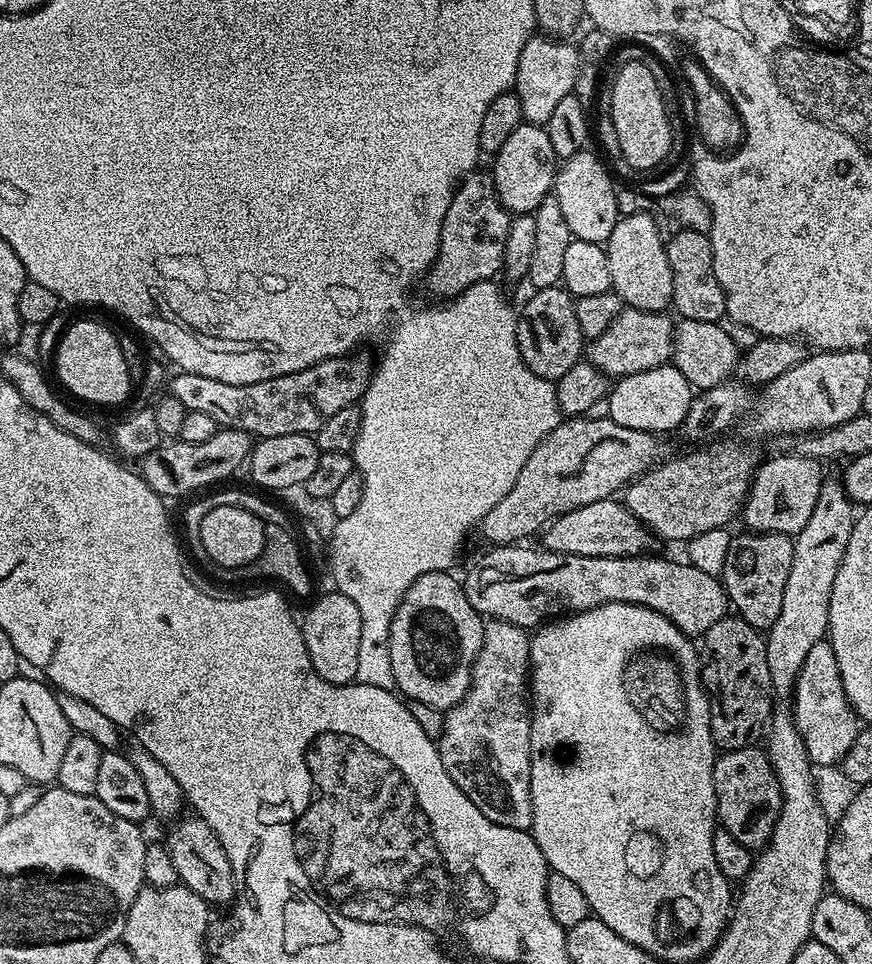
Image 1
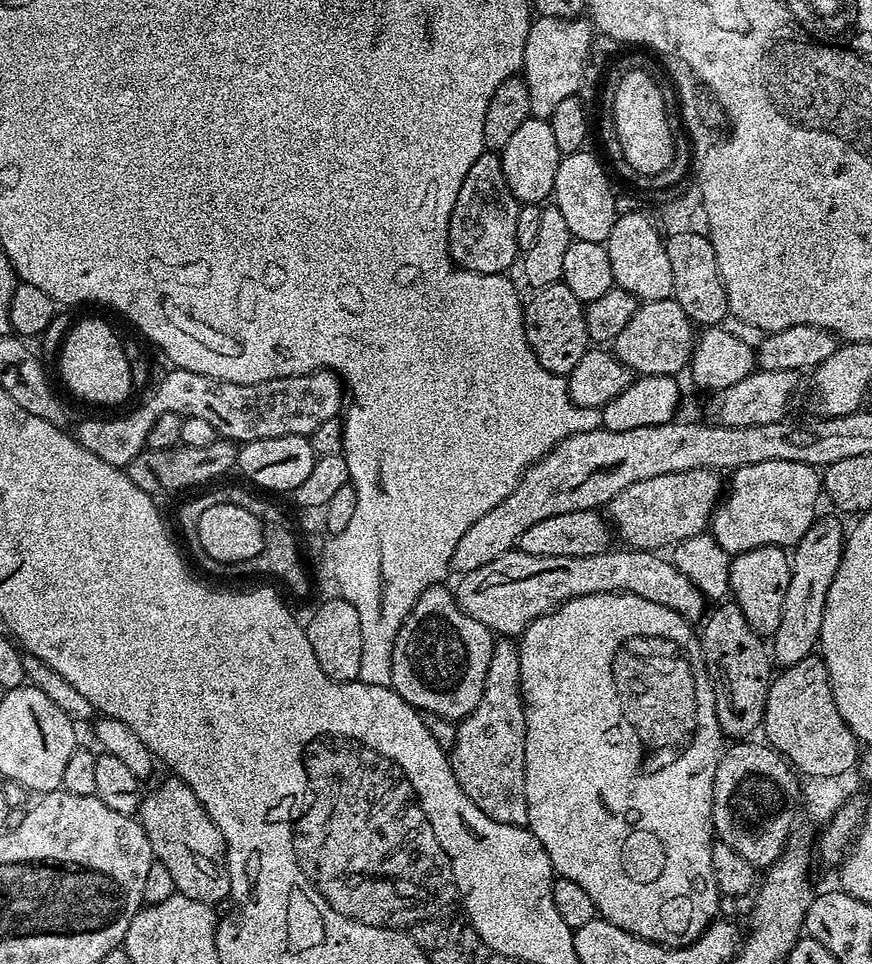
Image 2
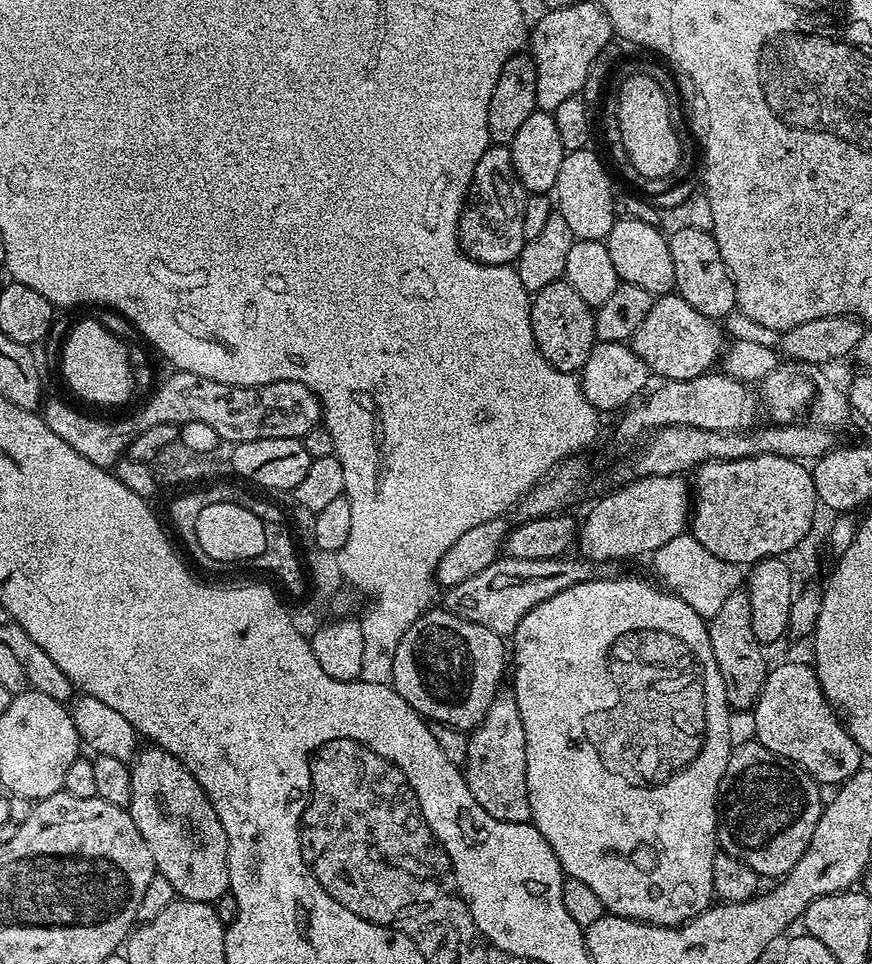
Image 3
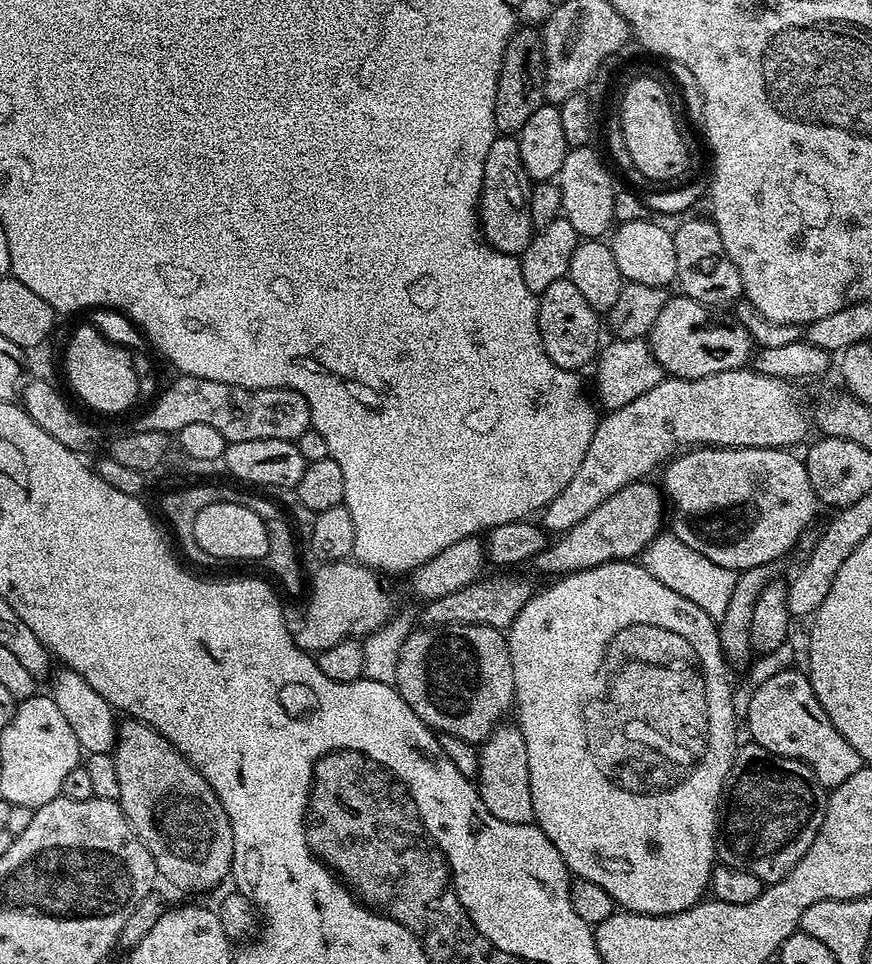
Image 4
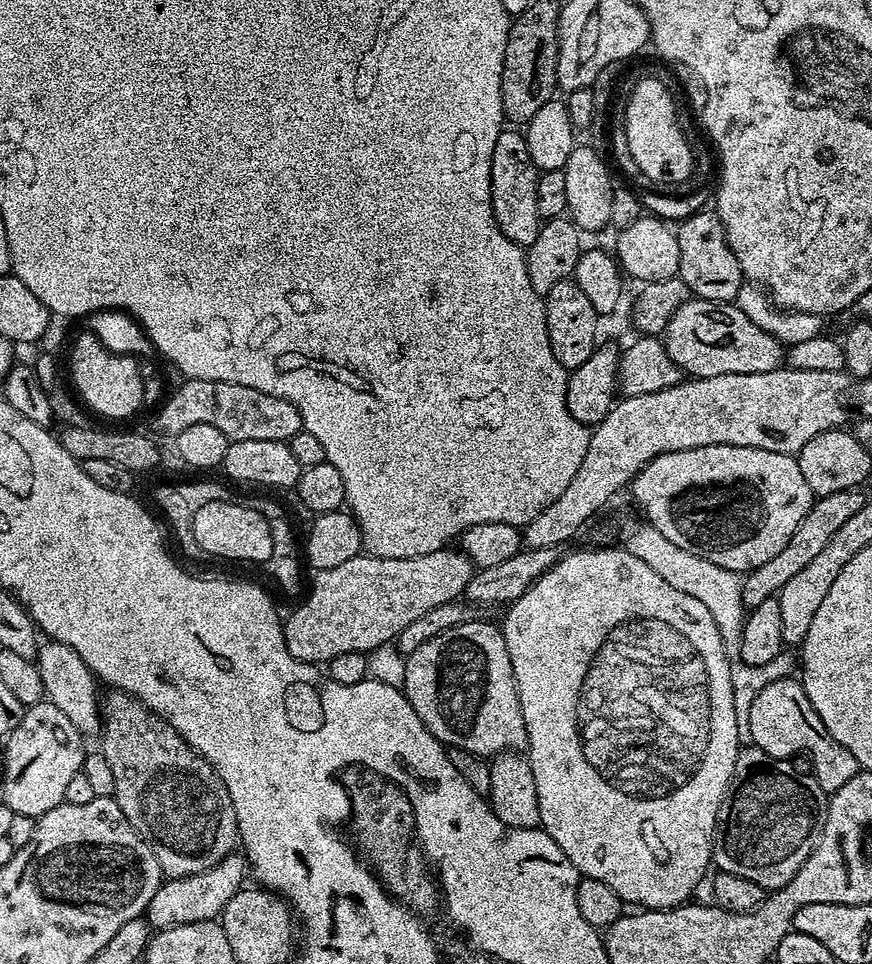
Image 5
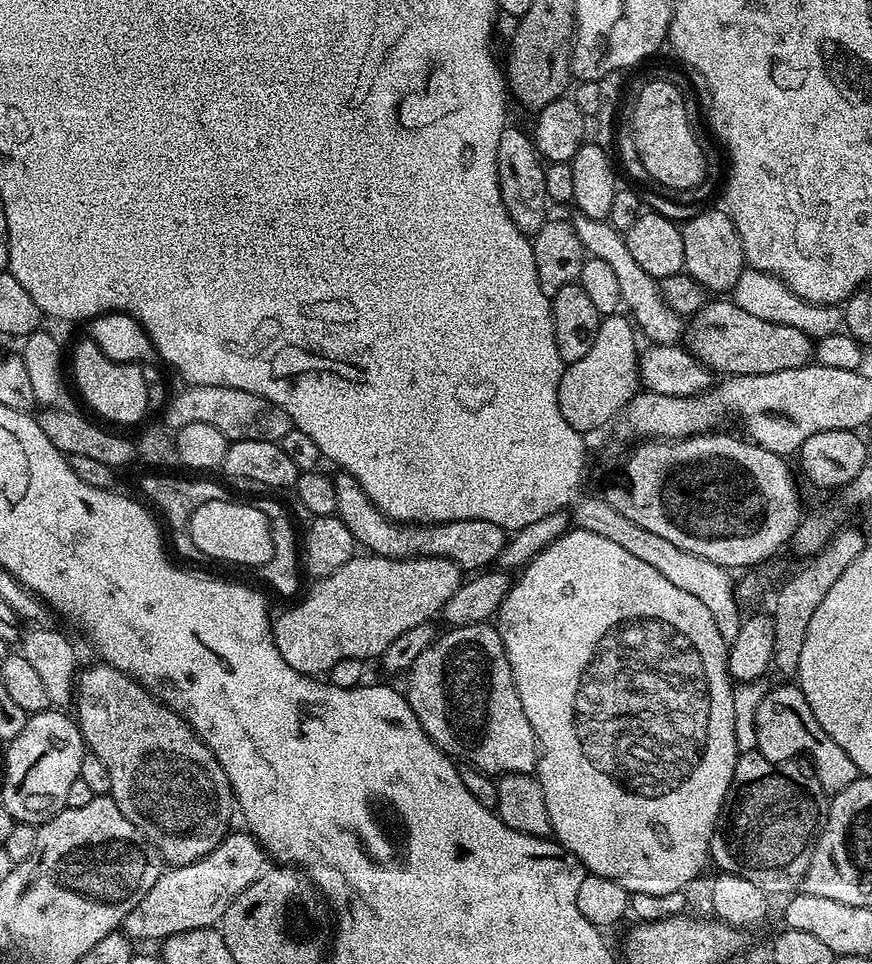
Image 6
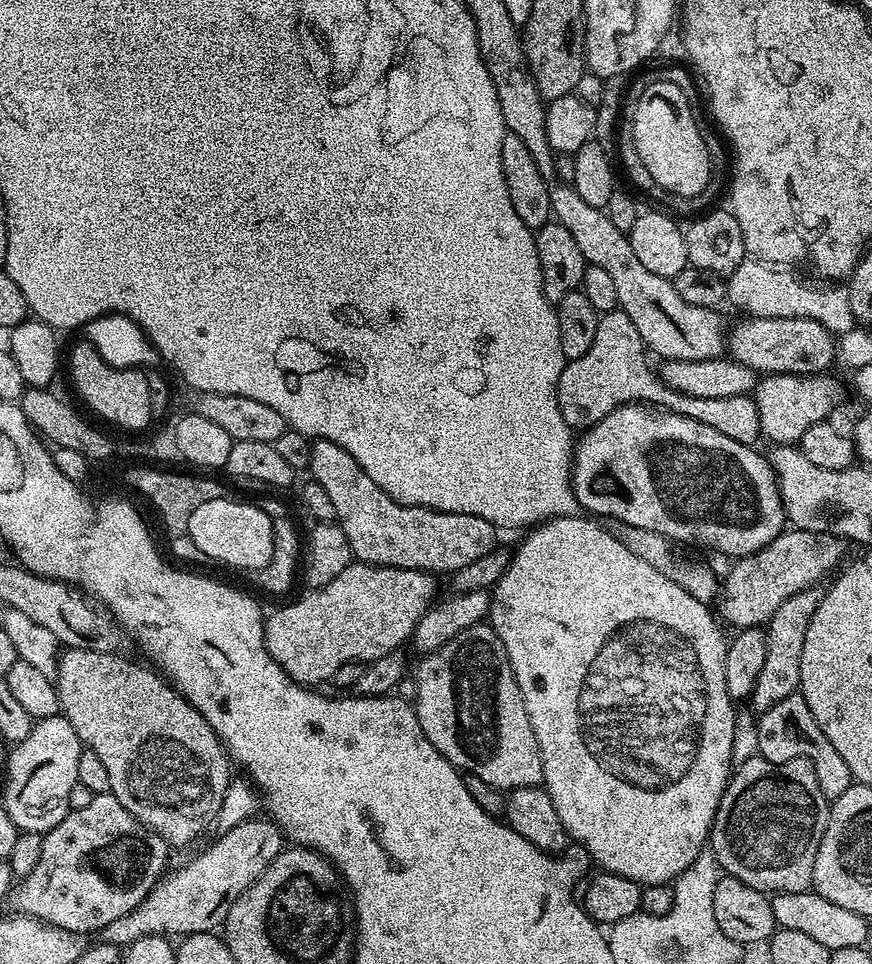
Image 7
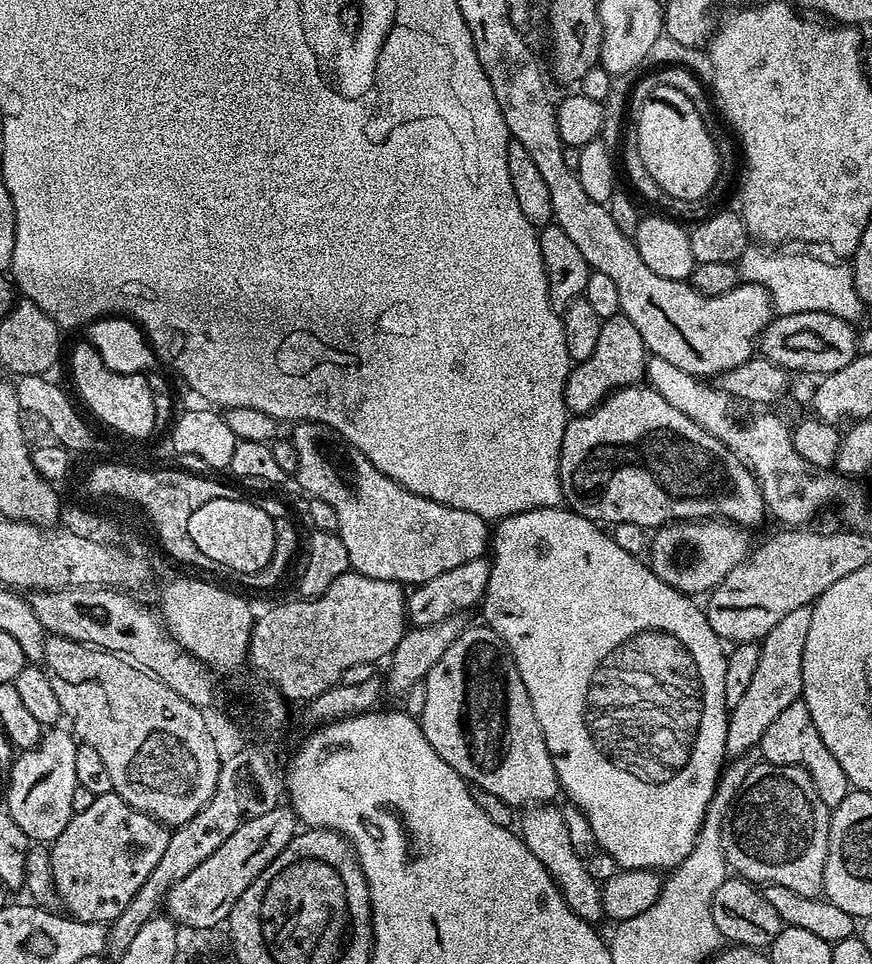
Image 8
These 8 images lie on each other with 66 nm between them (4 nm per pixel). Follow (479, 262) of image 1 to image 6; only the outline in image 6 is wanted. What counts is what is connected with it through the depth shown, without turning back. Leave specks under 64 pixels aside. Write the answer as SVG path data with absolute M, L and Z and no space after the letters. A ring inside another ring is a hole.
M506 126L502 138L498 138L498 182L502 190L502 202L518 230L534 234L550 219L550 201L546 194L545 161L536 148L536 141L520 128Z

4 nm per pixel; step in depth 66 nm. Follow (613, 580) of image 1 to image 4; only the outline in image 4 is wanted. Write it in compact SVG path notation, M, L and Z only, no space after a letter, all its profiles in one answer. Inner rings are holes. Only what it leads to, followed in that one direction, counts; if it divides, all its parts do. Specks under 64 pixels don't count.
M508 576L505 580L488 580L481 578L476 583L466 586L462 590L454 590L454 594L446 594L446 598L427 601L420 612L419 623L429 628L439 628L441 624L485 624L491 628L506 630L518 618L518 610L534 594L534 587L528 580L519 580L516 576Z

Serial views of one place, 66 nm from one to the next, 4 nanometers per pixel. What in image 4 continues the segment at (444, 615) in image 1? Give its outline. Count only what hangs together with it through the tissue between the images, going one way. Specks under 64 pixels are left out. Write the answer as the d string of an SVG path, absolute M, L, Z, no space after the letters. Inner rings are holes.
M441 624L439 628L417 627L406 638L406 642L398 654L398 670L396 671L396 683L394 687L406 702L406 706L410 706L410 710L414 710L414 714L418 714L420 721L427 724L433 732L437 734L442 732L454 734L454 738L462 738L466 742L479 746L488 739L488 735L495 730L497 724L501 723L507 717L504 715L507 712L511 713L514 708L516 698L514 666L510 662L510 650L508 649L505 633L499 628L491 628L485 624Z

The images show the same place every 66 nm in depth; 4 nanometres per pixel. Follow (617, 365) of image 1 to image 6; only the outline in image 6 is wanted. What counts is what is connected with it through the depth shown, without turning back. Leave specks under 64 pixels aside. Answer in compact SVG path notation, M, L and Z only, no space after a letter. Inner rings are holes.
M712 298L704 307L699 308L691 317L690 328L696 331L696 337L690 343L690 351L697 360L716 374L728 376L753 376L754 374L778 374L778 370L794 370L809 363L814 356L813 337L802 334L802 330L794 330L794 326L778 326L778 322L762 322L762 318L754 318L738 306L731 298Z

